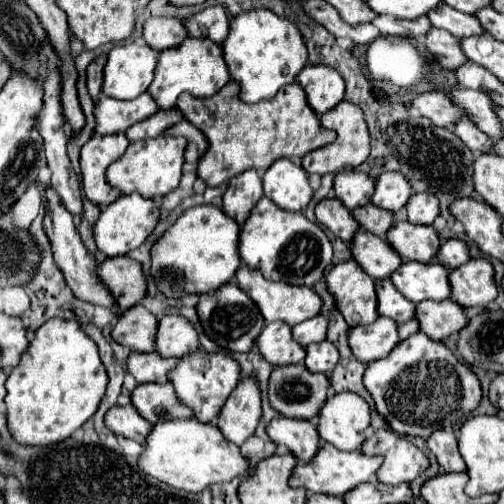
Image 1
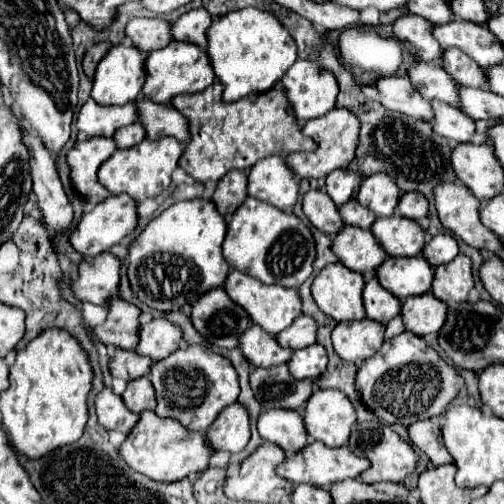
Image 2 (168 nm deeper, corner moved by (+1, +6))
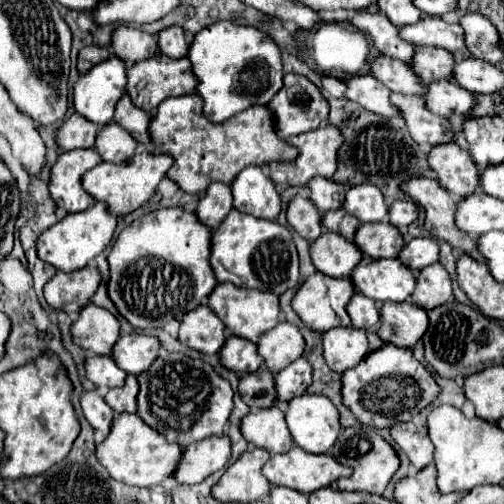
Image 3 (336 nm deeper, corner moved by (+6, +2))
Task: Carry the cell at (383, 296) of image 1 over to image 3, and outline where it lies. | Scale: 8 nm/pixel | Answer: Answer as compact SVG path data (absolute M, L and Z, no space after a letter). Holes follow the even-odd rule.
M359 292L349 300L347 312L349 312L355 328L373 330L381 322L381 312L377 308L377 302L369 300L367 296L361 296Z

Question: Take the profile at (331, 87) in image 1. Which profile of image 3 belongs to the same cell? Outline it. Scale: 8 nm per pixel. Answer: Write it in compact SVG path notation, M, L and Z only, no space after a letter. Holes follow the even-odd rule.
M287 74L283 78L283 86L281 90L271 98L269 102L269 110L275 116L275 124L277 124L277 132L281 138L289 138L301 132L309 132L321 126L321 122L327 122L329 116L329 102L323 98L321 90L307 80L305 76L299 74Z

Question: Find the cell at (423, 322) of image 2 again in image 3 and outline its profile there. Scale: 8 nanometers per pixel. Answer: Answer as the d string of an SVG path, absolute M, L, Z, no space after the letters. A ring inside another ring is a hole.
M385 302L381 306L381 318L383 322L379 328L379 336L383 338L383 342L403 346L403 348L411 348L429 328L429 316L425 308L417 308L413 302Z

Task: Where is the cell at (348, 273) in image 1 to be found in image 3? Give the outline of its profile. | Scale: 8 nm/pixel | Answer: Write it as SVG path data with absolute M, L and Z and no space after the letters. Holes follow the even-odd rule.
M315 272L297 290L297 294L293 298L293 310L301 316L301 320L305 322L307 328L311 328L315 332L327 332L331 328L351 324L345 306L353 294L355 294L355 288L349 278L329 278L321 272Z

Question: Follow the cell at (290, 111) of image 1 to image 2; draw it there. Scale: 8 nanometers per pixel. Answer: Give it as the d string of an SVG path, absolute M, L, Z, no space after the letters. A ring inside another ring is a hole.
M214 82L196 94L178 94L172 106L188 120L190 140L180 158L180 168L196 182L218 182L230 170L248 170L258 160L278 154L288 156L292 152L310 152L316 148L314 140L302 136L300 124L286 104L286 94L282 88L272 88L264 94L244 96L234 104L222 104L222 84Z

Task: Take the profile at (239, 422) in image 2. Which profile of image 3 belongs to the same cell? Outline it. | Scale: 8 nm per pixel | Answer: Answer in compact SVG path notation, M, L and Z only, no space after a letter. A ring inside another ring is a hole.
M211 436L209 440L193 442L185 448L183 460L175 470L175 478L181 484L197 484L215 470L223 468L231 458L231 438Z

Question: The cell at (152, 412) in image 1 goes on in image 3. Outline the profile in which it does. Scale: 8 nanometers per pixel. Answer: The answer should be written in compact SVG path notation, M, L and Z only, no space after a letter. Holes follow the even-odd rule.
M127 376L125 386L121 388L111 388L105 394L105 402L113 408L115 414L121 412L135 412L137 410L137 392L139 392L139 384L135 376Z

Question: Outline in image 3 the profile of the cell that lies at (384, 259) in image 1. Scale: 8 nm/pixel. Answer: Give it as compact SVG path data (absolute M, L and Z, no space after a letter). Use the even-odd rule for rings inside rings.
M323 232L315 242L311 242L309 252L315 268L331 278L351 276L353 268L363 258L363 252L353 240L347 240L335 232Z

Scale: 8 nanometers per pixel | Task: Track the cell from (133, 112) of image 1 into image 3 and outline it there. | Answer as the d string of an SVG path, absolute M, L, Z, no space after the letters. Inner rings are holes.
M73 114L59 130L57 134L57 144L63 152L75 150L75 148L91 148L95 146L97 134L105 128L107 124L89 124L89 120L81 120L81 116Z

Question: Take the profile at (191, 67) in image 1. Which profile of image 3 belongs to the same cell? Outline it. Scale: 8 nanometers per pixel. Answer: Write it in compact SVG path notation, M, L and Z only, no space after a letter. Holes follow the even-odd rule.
M157 52L155 56L151 56L149 60L141 60L137 64L133 64L127 70L129 82L127 82L127 94L131 96L133 104L149 114L153 114L157 110L157 106L169 98L169 96L183 96L183 94L193 94L197 92L197 78L193 76L191 64L187 58L181 60L173 60L169 56L165 56L163 52Z

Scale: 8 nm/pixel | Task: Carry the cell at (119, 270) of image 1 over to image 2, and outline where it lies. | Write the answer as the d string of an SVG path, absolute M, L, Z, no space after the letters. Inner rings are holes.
M104 252L102 256L94 256L94 260L84 258L78 264L78 278L70 282L70 288L72 288L72 294L80 302L92 302L98 306L106 306L108 296L116 294L118 282L120 282L120 260L116 256L112 256L110 252Z

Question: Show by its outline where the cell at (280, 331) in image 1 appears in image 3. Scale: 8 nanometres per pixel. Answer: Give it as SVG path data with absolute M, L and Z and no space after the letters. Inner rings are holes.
M229 336L221 348L221 362L225 368L249 374L261 368L261 356L257 356L257 346L241 336Z

